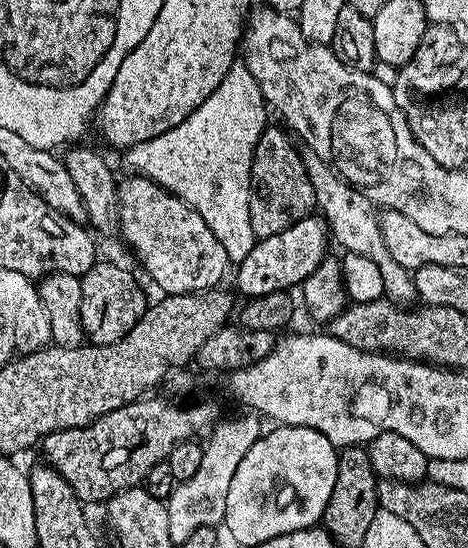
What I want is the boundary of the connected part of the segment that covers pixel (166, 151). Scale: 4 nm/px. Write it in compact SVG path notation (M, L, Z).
M234 61L223 76L223 84L183 124L124 151L125 162L134 175L150 178L165 190L179 196L215 232L230 263L242 262L254 244L249 219L251 160L255 144L267 125L267 103L255 76L244 61Z

